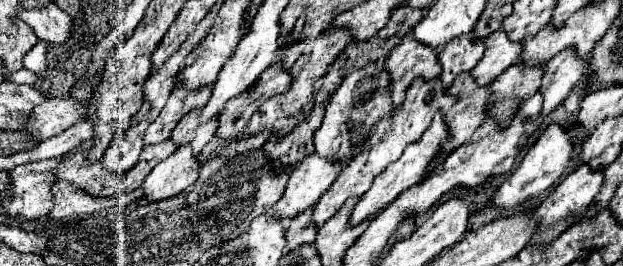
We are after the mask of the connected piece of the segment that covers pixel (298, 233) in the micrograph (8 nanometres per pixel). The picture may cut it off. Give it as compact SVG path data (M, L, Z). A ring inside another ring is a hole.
M312 206L308 210L302 210L300 214L296 214L296 218L292 218L288 222L288 232L286 232L286 240L288 240L288 248L300 248L304 242L312 244L316 238L316 226L312 226Z

